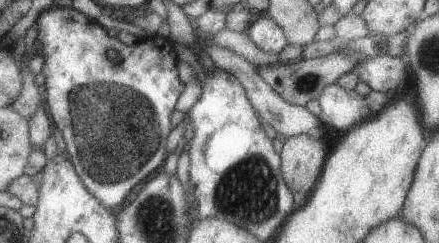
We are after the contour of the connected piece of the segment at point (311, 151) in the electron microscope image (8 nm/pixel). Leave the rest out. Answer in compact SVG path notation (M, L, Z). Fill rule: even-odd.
M314 133L288 137L283 142L279 157L281 173L288 190L291 193L309 194L326 158L322 140L314 138Z

